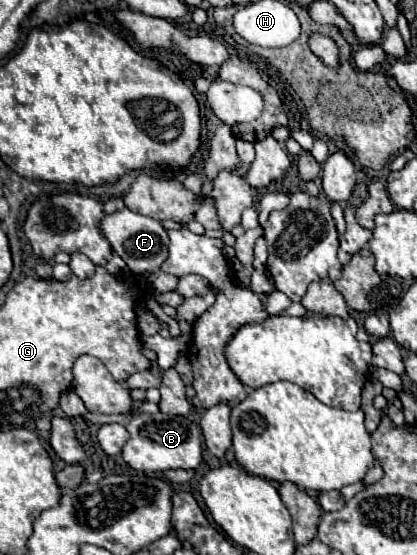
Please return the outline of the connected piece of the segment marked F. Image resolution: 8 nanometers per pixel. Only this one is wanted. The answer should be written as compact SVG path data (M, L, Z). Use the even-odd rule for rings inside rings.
M123 208L123 210L107 214L103 218L101 220L101 230L103 230L105 238L109 240L113 252L117 252L125 260L129 270L139 278L145 278L147 274L157 272L159 266L167 258L167 246L169 246L167 230L155 218L149 218L149 216L137 214L137 212L129 210L129 208Z

